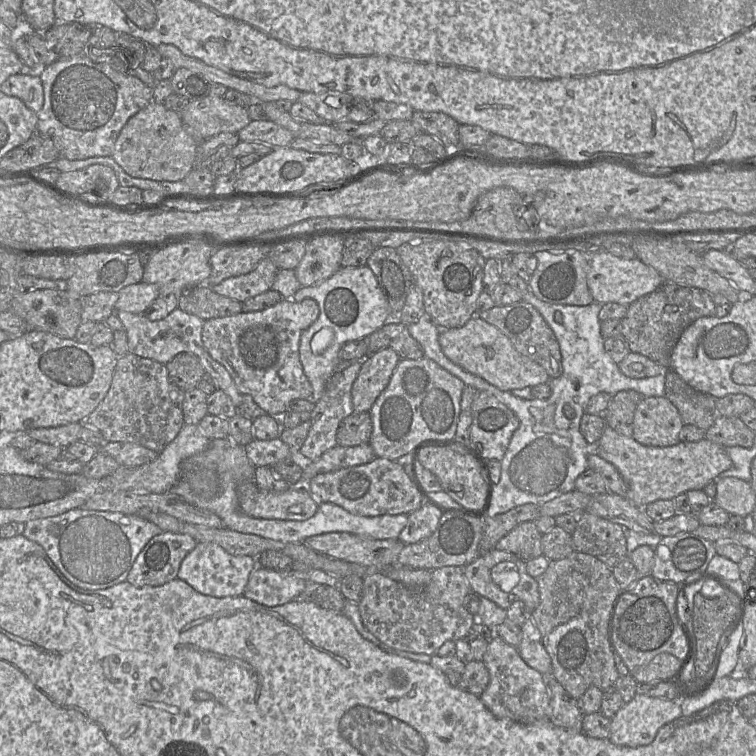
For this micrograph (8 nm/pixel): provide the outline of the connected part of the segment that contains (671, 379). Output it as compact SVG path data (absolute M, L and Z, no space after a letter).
M670 369L665 374L664 396L677 408L685 425L707 431L721 416L716 407L718 398L694 389Z

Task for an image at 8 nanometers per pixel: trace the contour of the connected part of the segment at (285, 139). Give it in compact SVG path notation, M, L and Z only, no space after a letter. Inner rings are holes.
M270 120L251 121L238 132L240 141L261 142L273 147L290 146L294 135L286 128Z

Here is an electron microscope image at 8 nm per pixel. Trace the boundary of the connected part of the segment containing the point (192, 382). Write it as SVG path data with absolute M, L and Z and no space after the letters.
M179 353L166 364L170 380L185 392L197 388L205 374L199 358L192 353Z

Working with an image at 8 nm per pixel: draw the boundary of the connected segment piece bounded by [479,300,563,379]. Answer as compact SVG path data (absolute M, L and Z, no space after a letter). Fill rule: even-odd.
M521 300L506 306L494 306L489 310L479 313L479 316L487 323L498 328L511 341L515 349L523 356L542 366L550 379L562 375L562 356L558 341L539 311Z

